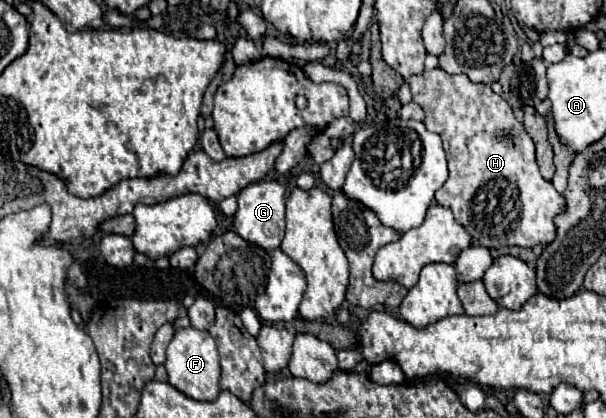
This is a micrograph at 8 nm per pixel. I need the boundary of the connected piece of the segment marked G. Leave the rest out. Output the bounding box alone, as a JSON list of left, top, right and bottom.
[234,181,286,251]

